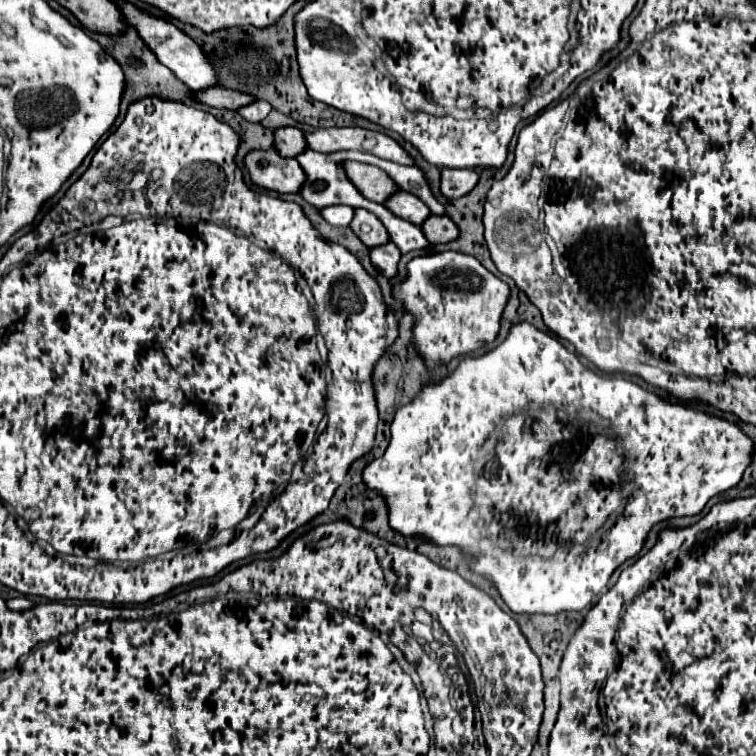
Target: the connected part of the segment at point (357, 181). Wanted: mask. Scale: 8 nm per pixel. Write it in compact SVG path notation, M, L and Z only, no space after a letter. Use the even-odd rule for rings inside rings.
M344 162L344 172L352 180L352 184L362 192L362 196L372 202L384 202L392 192L398 190L390 176L376 166Z

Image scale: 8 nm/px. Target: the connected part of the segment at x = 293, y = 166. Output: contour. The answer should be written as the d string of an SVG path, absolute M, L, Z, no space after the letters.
M250 150L244 166L256 186L274 192L296 192L304 184L304 172L296 158L282 158L274 150Z

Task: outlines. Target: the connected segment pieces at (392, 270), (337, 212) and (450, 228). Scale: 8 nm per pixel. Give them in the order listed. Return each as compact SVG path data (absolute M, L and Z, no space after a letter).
M392 242L376 246L376 248L370 248L372 266L376 266L386 278L392 278L396 274L398 260L400 260L400 250Z
M328 206L320 210L320 216L332 226L348 226L354 216L354 208L352 206Z
M430 214L430 218L420 226L424 236L428 238L430 244L444 244L444 242L452 242L458 234L456 224L448 218L448 216L434 216Z

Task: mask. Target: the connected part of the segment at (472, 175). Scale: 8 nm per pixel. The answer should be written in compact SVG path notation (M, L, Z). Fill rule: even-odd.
M442 168L440 192L446 198L460 198L468 194L478 182L478 172L472 168Z

